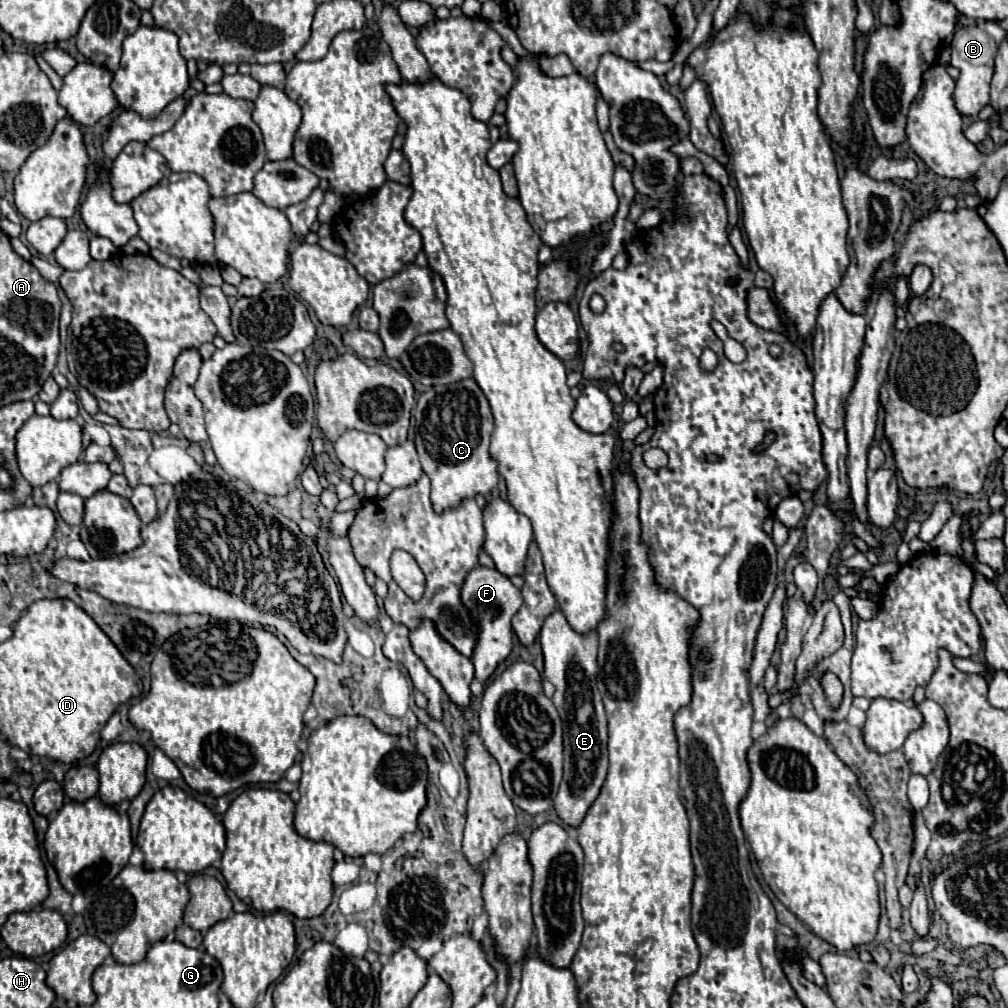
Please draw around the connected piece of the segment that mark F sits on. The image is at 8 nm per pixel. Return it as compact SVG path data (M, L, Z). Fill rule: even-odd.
M478 566L468 574L468 578L464 582L462 602L480 626L478 644L474 648L472 664L476 668L476 680L486 682L494 674L496 666L500 662L504 662L508 658L508 654L512 652L512 626L510 626L510 620L518 612L518 608L522 606L522 596L520 596L520 590L510 582L508 576L502 576L498 570Z

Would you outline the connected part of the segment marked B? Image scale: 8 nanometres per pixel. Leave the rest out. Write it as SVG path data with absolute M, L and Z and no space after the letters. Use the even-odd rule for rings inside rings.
M976 22L972 26L960 26L954 32L950 42L952 48L952 66L960 70L956 80L956 108L960 114L976 116L990 102L990 80L994 74L994 56L998 52L998 44L1006 38L1006 32L996 22Z

